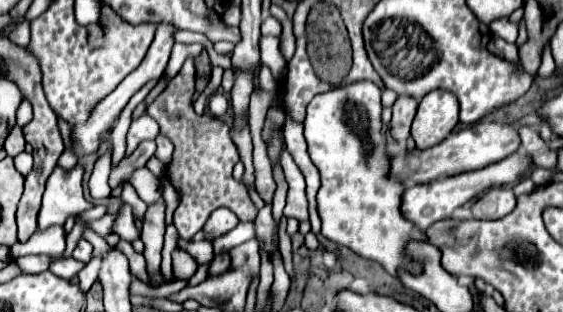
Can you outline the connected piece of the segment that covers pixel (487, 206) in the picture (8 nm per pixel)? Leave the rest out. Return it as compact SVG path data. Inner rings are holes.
M495 187L487 191L475 205L473 205L473 217L475 219L501 219L505 213L511 213L517 205L515 193L511 193L509 187Z

